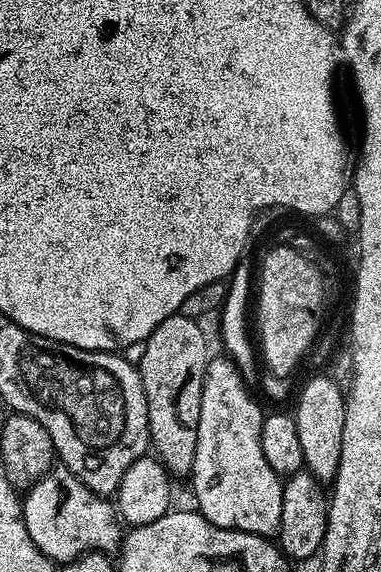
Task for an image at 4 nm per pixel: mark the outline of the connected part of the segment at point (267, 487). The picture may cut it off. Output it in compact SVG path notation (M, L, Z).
M230 357L222 358L212 358L207 364L201 393L201 421L197 425L197 453L189 483L196 495L199 514L204 515L213 525L271 537L281 525L284 480L272 469L269 461L265 461L265 453L261 453L261 425L265 411L255 404L254 397L247 392L248 384L239 374L235 362Z

